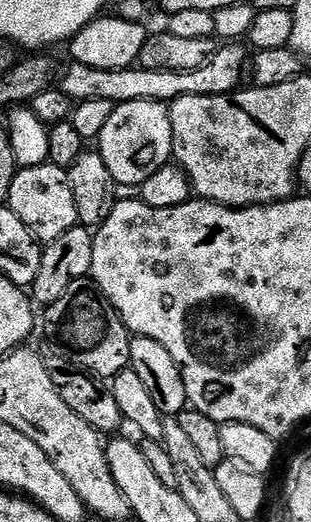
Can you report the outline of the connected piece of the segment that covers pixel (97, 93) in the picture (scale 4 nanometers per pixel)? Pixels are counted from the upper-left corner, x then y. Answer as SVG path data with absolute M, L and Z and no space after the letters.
M227 42L216 47L213 58L197 70L145 70L138 66L121 70L97 70L93 66L68 63L61 72L61 90L72 102L81 100L104 100L113 106L138 100L152 100L158 104L170 105L182 96L226 96L244 83L249 68L249 52L239 42Z

